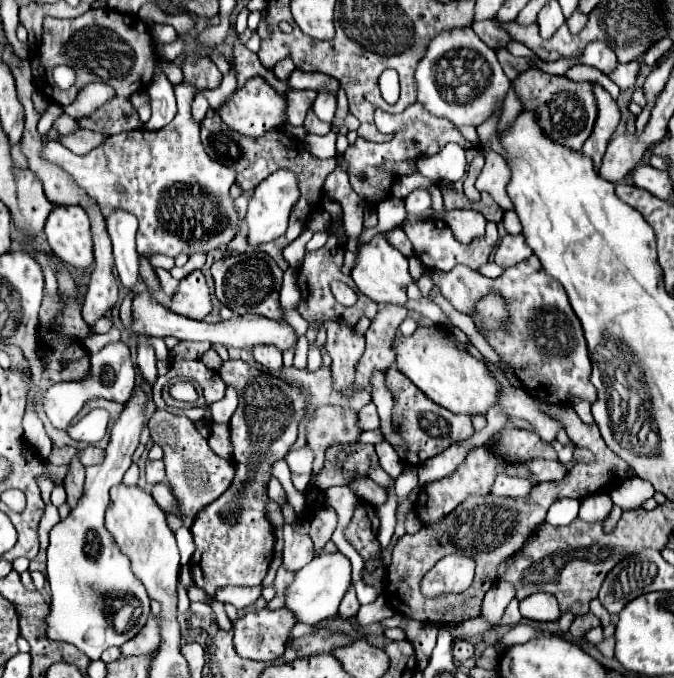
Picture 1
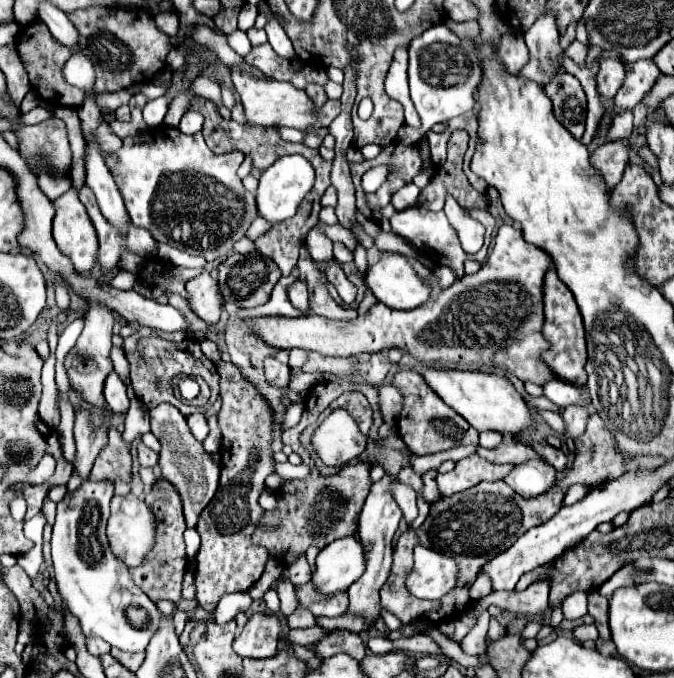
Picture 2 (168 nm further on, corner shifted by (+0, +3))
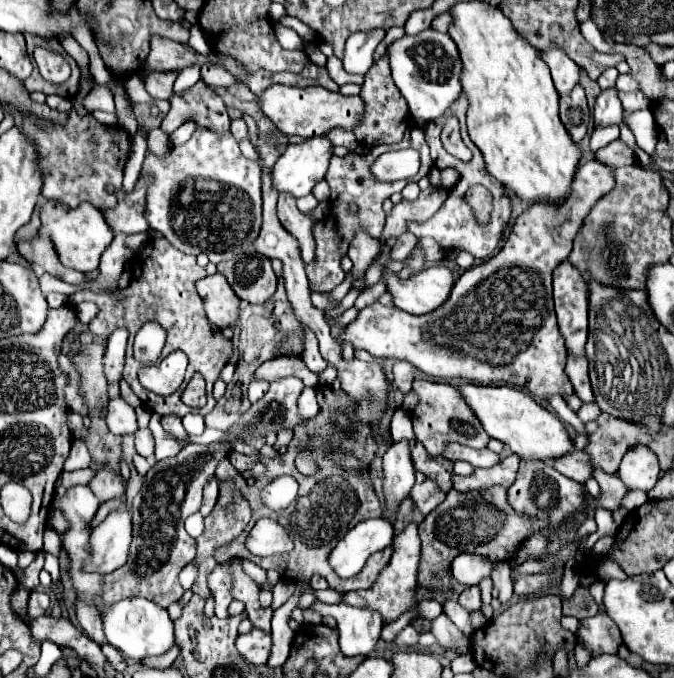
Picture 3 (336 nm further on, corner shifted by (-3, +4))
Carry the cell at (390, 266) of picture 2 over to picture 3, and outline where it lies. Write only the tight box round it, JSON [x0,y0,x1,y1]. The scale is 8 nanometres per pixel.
[384,265,454,315]

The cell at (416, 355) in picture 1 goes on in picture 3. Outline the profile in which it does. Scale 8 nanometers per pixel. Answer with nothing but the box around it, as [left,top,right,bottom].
[460,385,574,461]

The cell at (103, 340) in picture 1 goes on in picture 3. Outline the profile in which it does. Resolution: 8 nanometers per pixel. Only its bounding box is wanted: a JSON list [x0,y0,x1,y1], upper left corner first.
[120,381,142,407]

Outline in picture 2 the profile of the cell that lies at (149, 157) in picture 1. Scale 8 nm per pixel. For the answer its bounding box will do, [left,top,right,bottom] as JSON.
[103,126,257,262]

